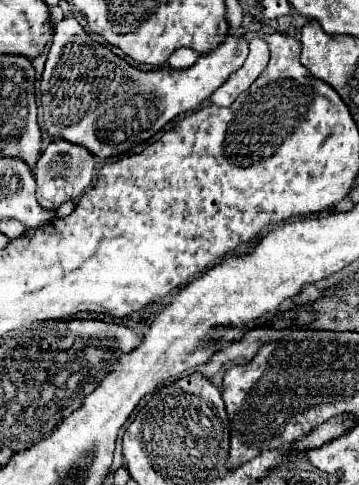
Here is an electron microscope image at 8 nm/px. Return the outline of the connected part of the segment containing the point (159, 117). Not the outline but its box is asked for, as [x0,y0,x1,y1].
[40,17,246,159]

